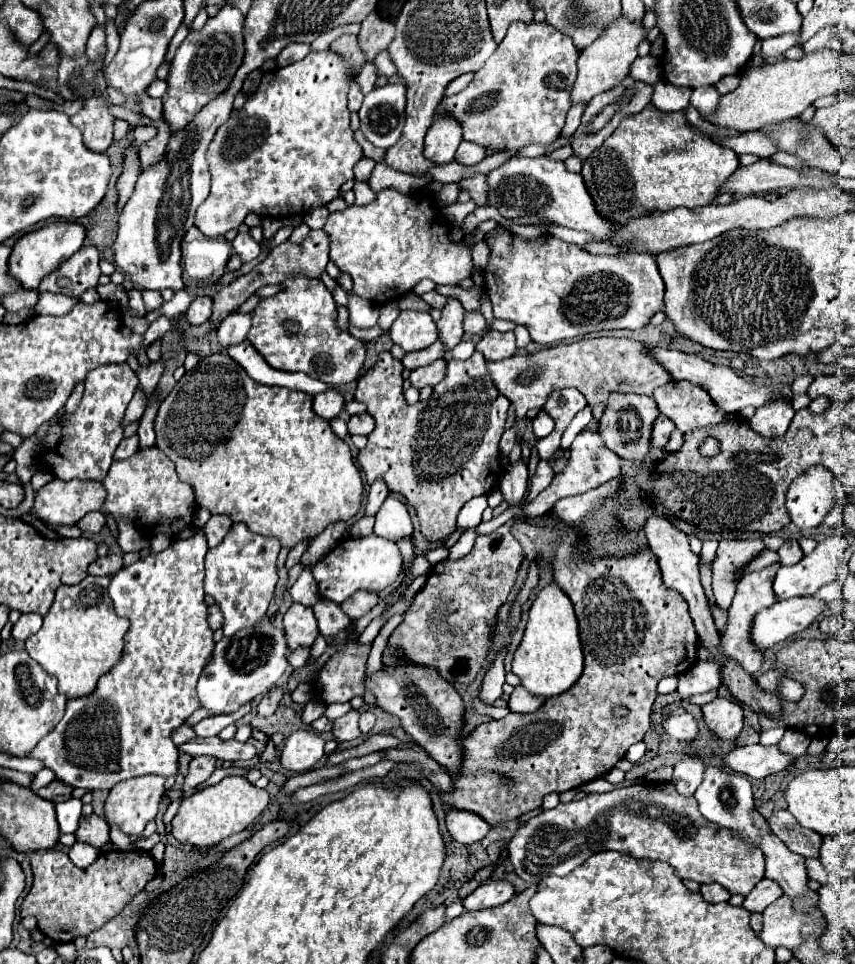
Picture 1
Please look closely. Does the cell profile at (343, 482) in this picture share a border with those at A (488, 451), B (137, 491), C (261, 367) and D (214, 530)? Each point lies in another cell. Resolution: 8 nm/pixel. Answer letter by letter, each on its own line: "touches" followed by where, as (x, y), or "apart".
A: touches (359, 467)
B: touches (177, 474)
C: touches (261, 382)
D: touches (225, 515)

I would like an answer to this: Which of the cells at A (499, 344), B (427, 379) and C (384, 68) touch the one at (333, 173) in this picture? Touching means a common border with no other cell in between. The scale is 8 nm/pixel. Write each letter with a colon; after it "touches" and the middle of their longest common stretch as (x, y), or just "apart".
A: apart
B: apart
C: apart

